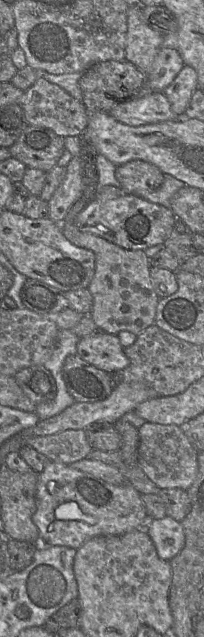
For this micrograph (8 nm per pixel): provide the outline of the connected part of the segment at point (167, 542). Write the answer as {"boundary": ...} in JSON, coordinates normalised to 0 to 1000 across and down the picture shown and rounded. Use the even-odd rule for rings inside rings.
{"boundary":[[[828,810],[779,816],[730,816],[716,834],[794,879],[843,879],[907,857],[892,821]]]}

